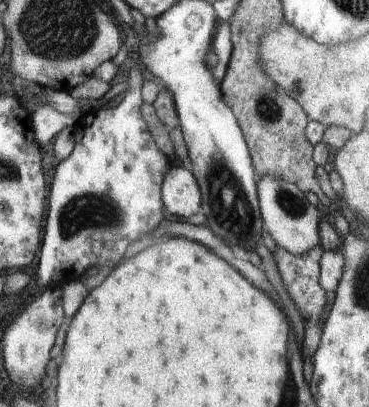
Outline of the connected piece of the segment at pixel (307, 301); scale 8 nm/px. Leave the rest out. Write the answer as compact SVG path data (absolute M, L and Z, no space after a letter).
M279 246L272 253L285 289L287 289L293 303L295 303L304 319L304 337L302 340L302 357L304 361L317 351L323 335L322 314L328 305L328 293L320 284L320 261L324 253L322 246L315 246L300 254L292 254Z

